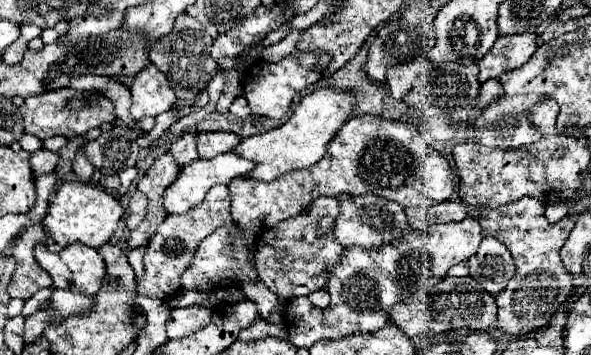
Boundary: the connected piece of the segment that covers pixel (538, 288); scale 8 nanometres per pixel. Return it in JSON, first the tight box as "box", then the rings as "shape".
{"box":[478,197,574,335],"shape":[[[524,197],[516,203],[506,203],[504,207],[480,207],[478,221],[484,235],[492,235],[502,241],[516,263],[516,275],[508,281],[506,289],[496,295],[496,327],[506,335],[524,335],[546,327],[548,319],[574,293],[572,275],[568,275],[560,259],[560,249],[574,227],[574,217],[568,215],[558,223],[548,223],[544,217],[544,203],[532,197]]]}

